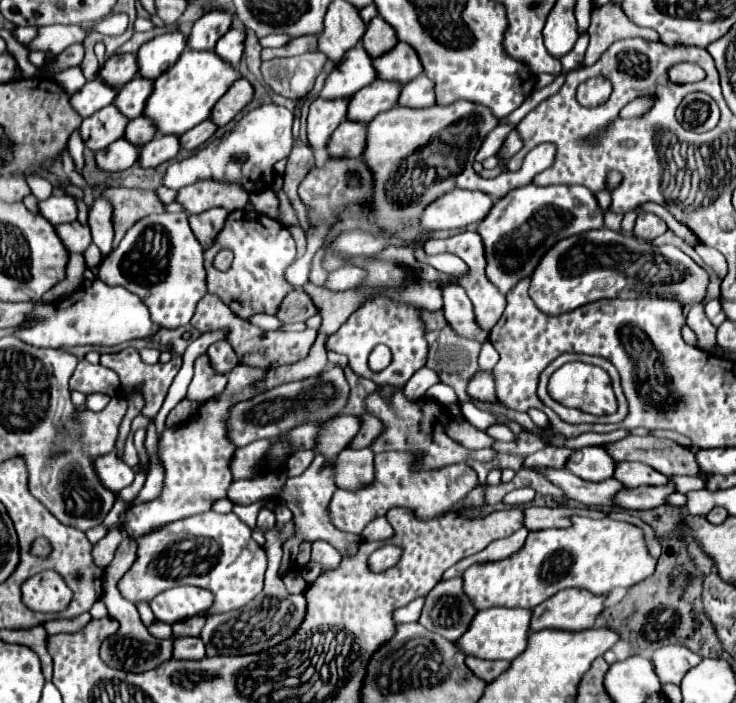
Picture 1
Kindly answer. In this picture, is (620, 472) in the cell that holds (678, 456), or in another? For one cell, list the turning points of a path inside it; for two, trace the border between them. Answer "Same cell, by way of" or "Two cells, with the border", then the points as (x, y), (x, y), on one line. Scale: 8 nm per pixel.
Two cells, with the border (618, 462), (640, 461), (650, 465), (669, 478)

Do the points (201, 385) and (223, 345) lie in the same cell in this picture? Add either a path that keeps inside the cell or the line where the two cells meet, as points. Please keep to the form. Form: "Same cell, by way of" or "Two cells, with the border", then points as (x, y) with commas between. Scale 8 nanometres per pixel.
Two cells, with the border (206, 352), (207, 355), (210, 357), (210, 362), (212, 368), (215, 369), (215, 372), (222, 373), (223, 375), (228, 376)

